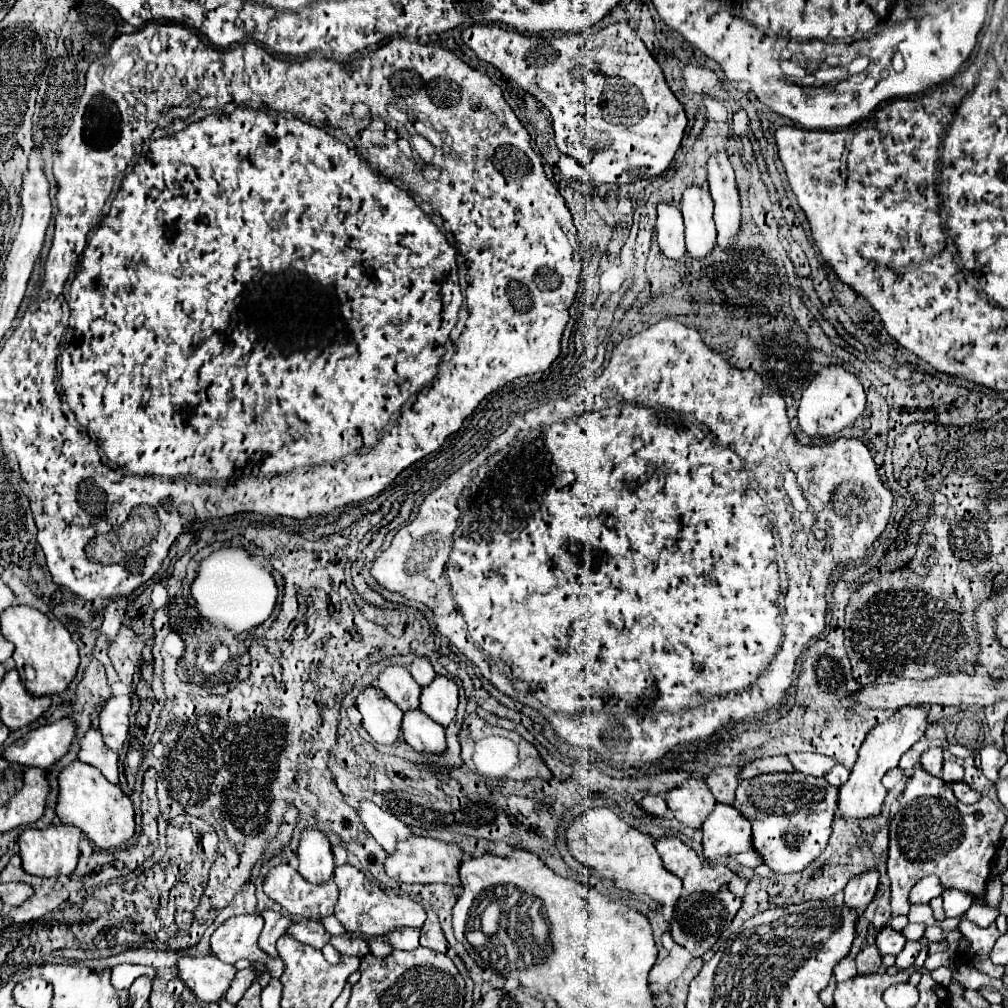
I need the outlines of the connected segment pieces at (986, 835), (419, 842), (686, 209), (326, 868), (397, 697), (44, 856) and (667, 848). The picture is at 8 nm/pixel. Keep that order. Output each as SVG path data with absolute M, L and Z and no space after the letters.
M921 766L907 782L903 790L903 800L899 812L891 820L891 838L889 838L889 858L887 858L887 872L891 878L891 914L907 914L909 912L909 892L923 876L939 876L943 888L957 888L969 892L973 898L983 898L985 882L991 870L991 858L999 848L1001 826L1007 820L1001 806L997 806L989 796L983 796L977 804L963 804L955 798L949 786L931 774L927 774Z
M411 836L411 838L397 844L395 854L389 854L389 858L385 862L385 870L391 878L401 880L401 882L409 882L409 884L413 884L413 882L415 884L441 882L441 884L449 884L449 886L461 886L457 870L463 862L463 856L465 856L465 852L457 844L449 844L449 842L433 840L433 838Z
M687 188L681 200L681 214L685 220L685 242L687 252L703 260L715 248L715 222L713 222L713 200L711 194L703 188Z
M307 828L301 836L299 850L299 872L305 880L321 884L333 878L333 852L327 836L315 828Z
M387 666L379 674L377 686L385 696L389 696L391 702L397 704L397 708L401 712L409 712L413 708L419 708L421 688L417 686L417 682L413 680L413 676L409 674L407 668L403 668L403 666Z
M51 824L43 830L35 828L25 828L19 836L19 848L21 848L21 860L23 860L23 870L33 876L63 876L63 874L73 874L79 858L79 842L83 838L83 832L75 826L69 824Z
M659 838L655 846L665 870L679 876L689 894L715 894L729 884L731 872L723 864L701 864L701 858L679 838Z

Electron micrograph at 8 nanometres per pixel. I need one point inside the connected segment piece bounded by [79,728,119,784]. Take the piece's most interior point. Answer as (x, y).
(93, 751)

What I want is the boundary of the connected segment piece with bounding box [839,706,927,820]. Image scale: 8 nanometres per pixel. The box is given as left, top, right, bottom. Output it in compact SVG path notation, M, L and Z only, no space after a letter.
M907 706L899 714L895 714L887 722L875 726L867 734L849 780L839 788L839 814L841 816L845 816L849 820L867 820L871 816L879 816L883 800L887 796L887 790L883 788L881 778L889 768L895 768L899 764L899 758L923 736L925 726L927 726L925 718L927 718L927 714L921 708Z

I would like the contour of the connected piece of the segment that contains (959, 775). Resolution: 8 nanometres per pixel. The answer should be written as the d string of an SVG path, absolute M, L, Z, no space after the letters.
M945 762L943 764L943 778L947 782L955 782L955 780L963 780L963 766L957 762Z

